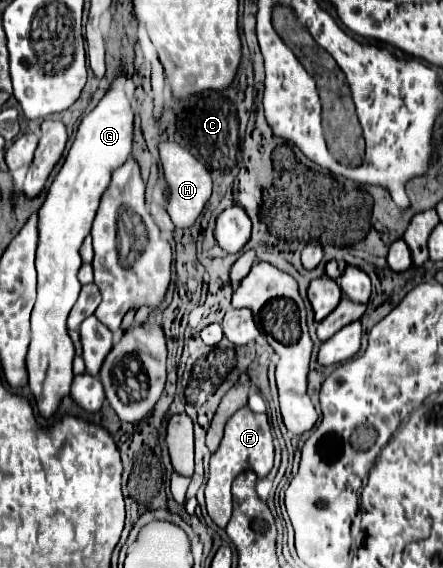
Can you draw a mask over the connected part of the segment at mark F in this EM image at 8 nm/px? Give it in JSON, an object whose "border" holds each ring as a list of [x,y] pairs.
{"border":[[[249,407],[239,409],[225,425],[225,437],[221,439],[219,449],[211,455],[209,463],[209,481],[205,487],[205,499],[207,499],[207,513],[215,521],[217,527],[225,527],[231,519],[231,483],[233,479],[243,471],[253,471],[257,475],[267,477],[267,473],[273,467],[273,437],[269,419],[265,413],[253,413]]]}

